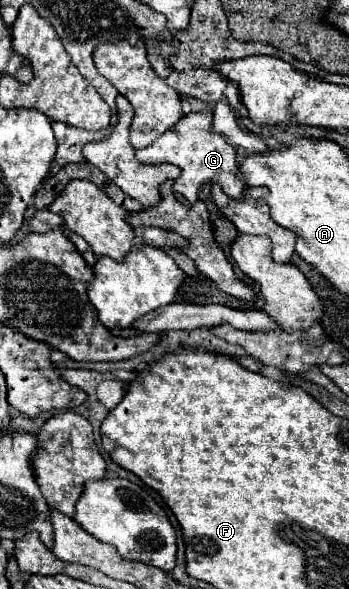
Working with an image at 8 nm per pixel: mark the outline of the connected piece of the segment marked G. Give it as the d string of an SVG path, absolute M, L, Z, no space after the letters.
M212 111L202 113L188 113L168 129L162 137L158 137L152 145L136 151L136 159L144 165L158 165L158 163L172 163L182 169L182 175L174 181L174 191L188 199L192 205L198 201L198 191L204 183L216 181L222 191L232 199L244 199L246 185L236 177L236 149L220 137L212 127Z

